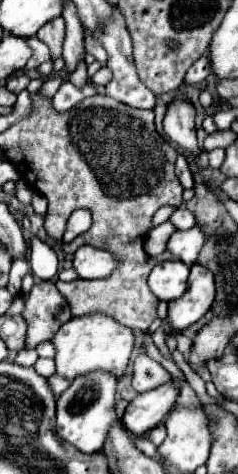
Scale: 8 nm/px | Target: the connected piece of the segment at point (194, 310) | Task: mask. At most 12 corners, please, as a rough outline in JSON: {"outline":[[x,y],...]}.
{"outline":[[200,263],[188,289],[168,303],[168,323],[180,333],[214,301],[214,275]]}

